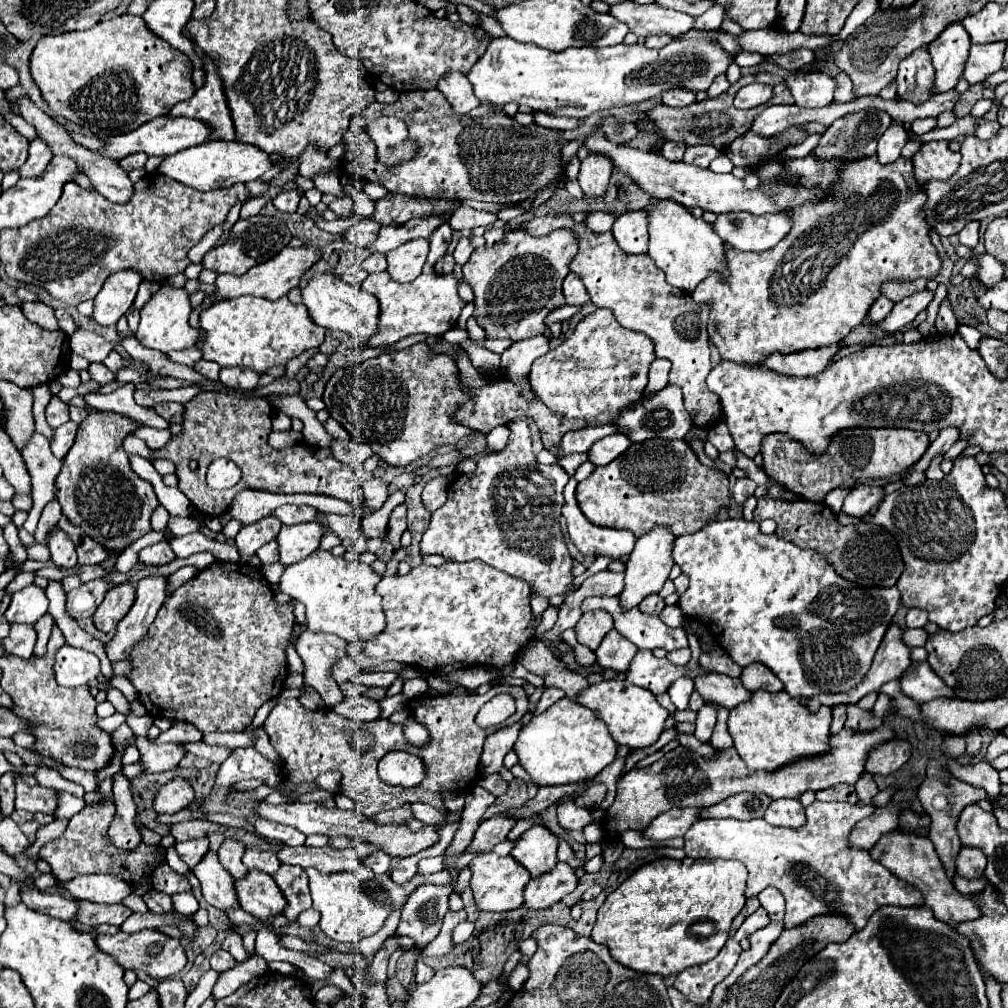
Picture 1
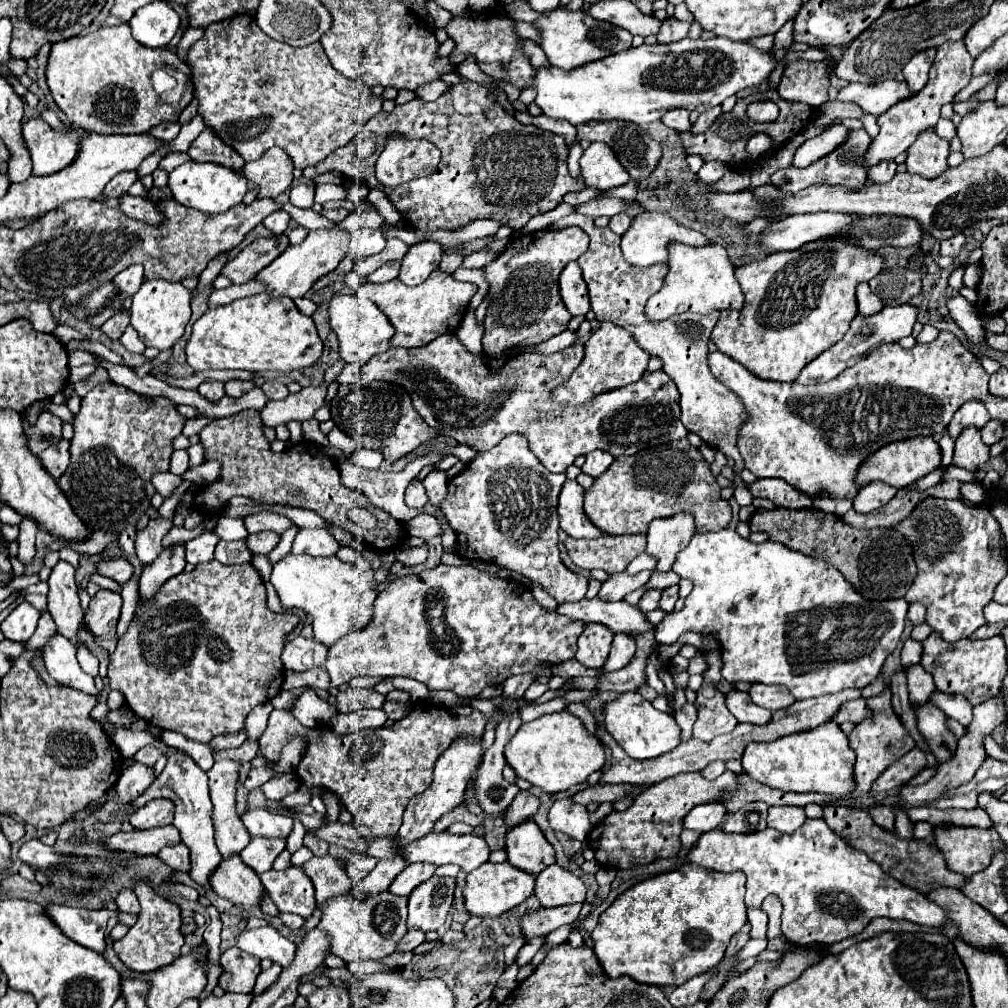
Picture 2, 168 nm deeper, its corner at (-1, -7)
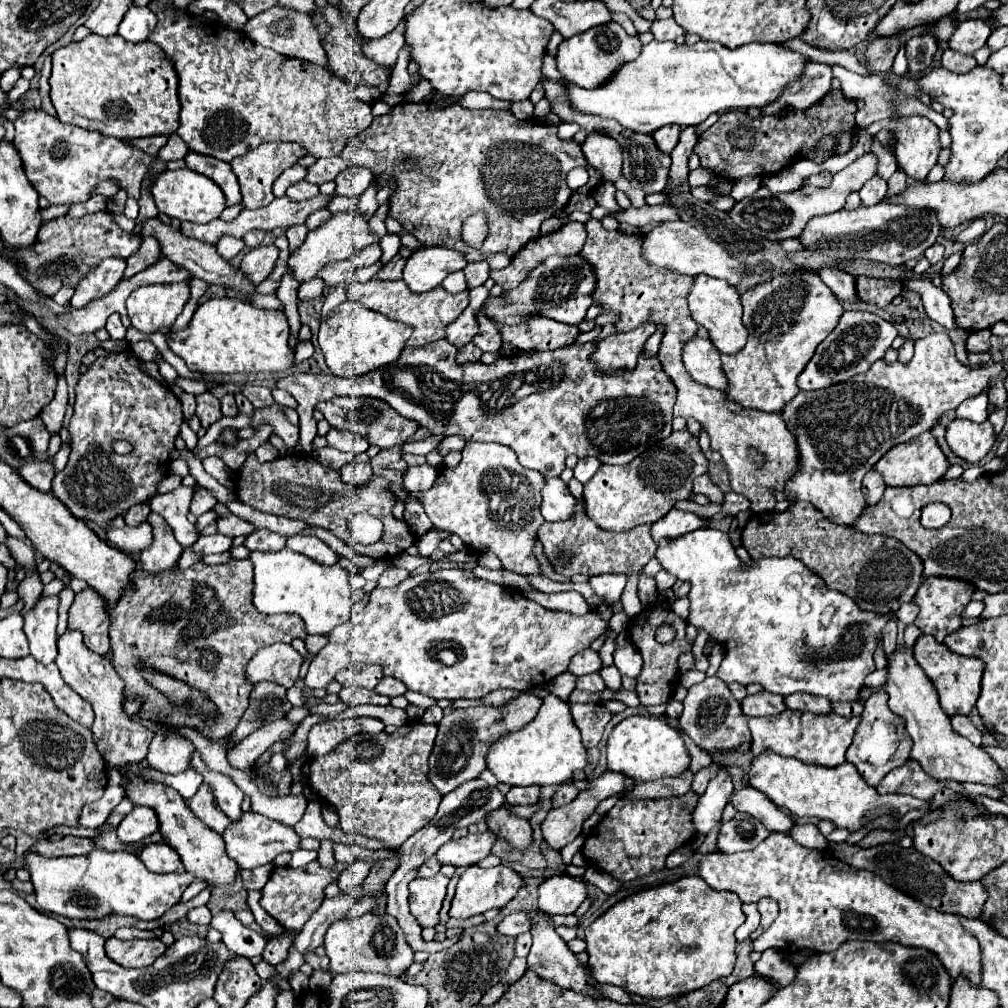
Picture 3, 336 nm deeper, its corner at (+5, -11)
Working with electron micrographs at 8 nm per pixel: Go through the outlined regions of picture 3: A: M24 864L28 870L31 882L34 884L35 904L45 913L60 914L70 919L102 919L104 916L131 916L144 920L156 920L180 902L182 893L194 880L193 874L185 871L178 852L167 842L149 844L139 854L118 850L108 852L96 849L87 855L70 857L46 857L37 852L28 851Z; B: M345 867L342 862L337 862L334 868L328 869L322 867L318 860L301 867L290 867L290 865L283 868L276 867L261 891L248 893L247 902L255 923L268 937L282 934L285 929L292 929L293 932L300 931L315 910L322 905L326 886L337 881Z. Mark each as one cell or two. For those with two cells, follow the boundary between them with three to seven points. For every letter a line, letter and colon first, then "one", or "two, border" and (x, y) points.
A: two, border (139, 854), (141, 861), (151, 871), (158, 873), (181, 873), (185, 871)
B: two, border (261, 891), (258, 901), (259, 905), (285, 928)

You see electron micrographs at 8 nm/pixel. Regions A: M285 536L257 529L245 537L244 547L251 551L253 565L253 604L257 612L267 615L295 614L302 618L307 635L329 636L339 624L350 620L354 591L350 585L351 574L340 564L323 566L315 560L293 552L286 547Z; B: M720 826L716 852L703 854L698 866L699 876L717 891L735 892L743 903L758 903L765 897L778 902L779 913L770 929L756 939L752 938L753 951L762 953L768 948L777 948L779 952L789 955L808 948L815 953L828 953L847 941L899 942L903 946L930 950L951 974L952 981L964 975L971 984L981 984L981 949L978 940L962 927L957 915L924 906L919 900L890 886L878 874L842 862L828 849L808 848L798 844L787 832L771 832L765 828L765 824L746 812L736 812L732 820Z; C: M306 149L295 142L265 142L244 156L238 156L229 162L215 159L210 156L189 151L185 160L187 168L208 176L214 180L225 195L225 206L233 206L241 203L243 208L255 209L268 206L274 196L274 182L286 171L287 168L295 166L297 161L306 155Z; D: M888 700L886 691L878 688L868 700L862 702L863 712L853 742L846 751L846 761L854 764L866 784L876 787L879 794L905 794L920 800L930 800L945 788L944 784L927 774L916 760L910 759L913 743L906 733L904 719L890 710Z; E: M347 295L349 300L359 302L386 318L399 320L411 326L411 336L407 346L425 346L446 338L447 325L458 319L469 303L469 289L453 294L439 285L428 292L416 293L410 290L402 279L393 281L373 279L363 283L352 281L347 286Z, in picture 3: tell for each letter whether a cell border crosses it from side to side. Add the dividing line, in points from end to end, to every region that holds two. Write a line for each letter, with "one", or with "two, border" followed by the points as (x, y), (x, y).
A: two, border (285, 547), (276, 551), (251, 552)
B: two, border (771, 833), (755, 847), (731, 853), (716, 849)
C: two, border (230, 163), (230, 167), (237, 178), (241, 202)
D: two, border (909, 759), (891, 770), (876, 787)
E: one

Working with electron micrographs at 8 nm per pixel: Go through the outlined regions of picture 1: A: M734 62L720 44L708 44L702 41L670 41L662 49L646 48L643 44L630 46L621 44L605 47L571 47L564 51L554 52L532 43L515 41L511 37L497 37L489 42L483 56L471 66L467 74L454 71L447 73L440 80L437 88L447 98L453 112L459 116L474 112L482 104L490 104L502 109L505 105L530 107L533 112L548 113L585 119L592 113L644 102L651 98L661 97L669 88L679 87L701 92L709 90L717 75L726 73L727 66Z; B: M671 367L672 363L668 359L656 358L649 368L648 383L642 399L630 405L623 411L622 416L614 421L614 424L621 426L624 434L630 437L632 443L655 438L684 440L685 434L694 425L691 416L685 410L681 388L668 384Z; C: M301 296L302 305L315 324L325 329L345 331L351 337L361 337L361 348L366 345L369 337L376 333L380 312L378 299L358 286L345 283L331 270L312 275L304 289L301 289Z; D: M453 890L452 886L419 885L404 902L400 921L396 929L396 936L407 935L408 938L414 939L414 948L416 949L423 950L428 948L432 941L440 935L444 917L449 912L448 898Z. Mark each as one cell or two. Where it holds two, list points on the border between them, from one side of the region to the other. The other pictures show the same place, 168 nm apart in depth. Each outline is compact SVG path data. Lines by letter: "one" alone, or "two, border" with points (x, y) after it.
A: two, border (465, 75), (465, 78), (471, 85), (472, 93), (481, 104)
B: two, border (668, 384), (650, 397), (643, 396)
C: one
D: one

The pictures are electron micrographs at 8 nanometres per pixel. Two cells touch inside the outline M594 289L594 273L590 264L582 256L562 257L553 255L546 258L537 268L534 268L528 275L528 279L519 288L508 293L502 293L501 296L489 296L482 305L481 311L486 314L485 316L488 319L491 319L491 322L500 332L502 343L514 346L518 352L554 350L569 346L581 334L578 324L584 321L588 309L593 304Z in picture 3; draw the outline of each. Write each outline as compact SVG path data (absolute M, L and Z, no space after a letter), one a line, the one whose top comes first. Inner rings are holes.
M575 255L562 257L549 256L534 268L528 275L528 279L511 292L502 293L501 296L489 296L482 305L488 319L497 323L517 325L527 319L527 315L541 314L547 318L570 325L578 325L584 321L588 309L593 304L592 294L595 289L595 277L590 264Z
M527 315L525 321L517 325L497 323L491 319L502 336L502 343L510 344L518 352L547 351L572 344L581 334L578 325L541 316Z

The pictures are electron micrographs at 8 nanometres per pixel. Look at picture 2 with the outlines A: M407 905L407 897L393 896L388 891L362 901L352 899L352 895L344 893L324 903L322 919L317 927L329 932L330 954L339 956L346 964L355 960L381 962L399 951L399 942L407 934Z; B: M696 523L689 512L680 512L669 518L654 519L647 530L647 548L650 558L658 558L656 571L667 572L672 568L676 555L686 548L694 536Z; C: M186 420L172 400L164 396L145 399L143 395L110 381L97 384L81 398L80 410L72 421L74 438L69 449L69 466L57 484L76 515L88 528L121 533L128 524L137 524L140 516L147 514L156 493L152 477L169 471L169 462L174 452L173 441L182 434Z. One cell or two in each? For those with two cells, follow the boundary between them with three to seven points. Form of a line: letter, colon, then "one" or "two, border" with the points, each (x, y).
A: one
B: one
C: one

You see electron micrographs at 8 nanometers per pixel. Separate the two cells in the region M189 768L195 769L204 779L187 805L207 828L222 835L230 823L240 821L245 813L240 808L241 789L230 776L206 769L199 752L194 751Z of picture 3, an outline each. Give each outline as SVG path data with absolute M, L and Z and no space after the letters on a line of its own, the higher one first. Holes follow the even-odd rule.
M194 751L189 768L195 769L203 776L203 783L207 783L211 791L213 791L214 797L218 801L218 807L228 816L231 823L240 821L240 818L245 813L240 808L243 797L240 787L232 781L232 778L206 769L200 753L196 751Z
M207 783L200 784L194 797L187 801L187 805L191 812L206 824L213 832L221 834L230 826L230 819L222 809L218 807L213 791L209 788Z

